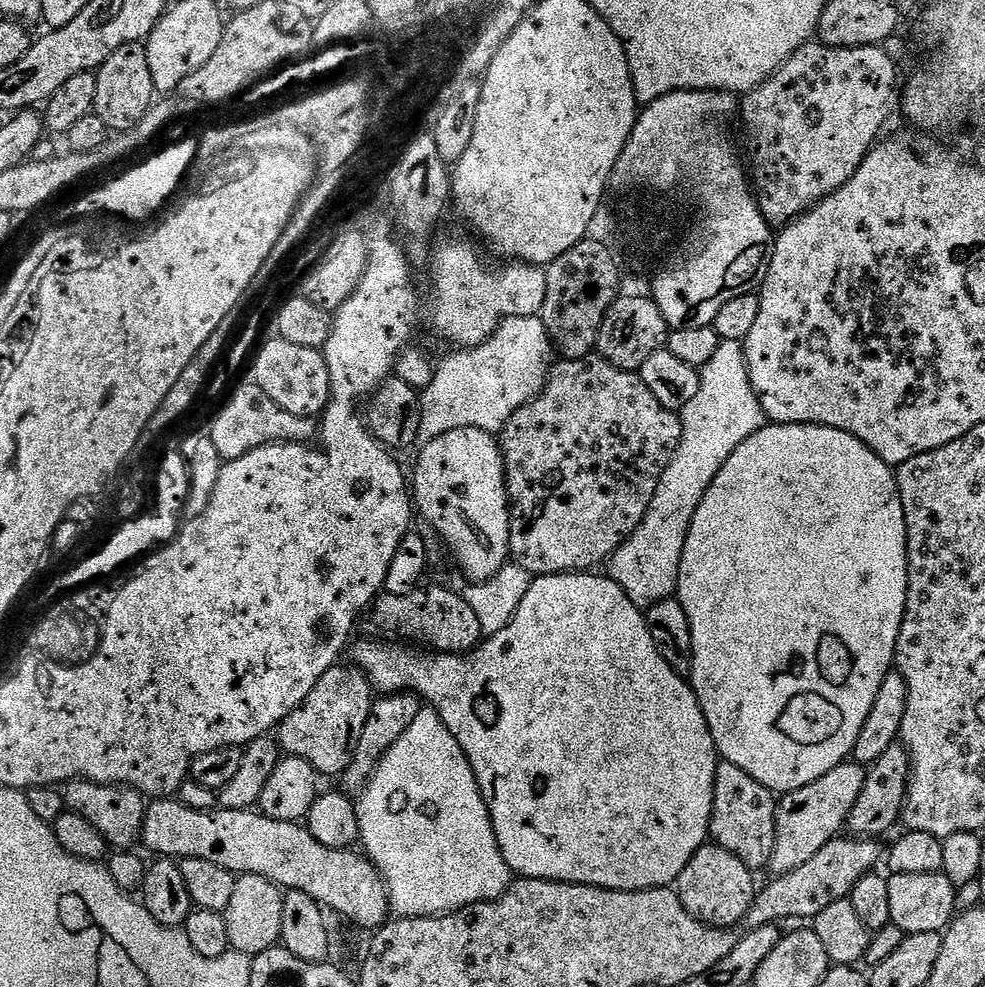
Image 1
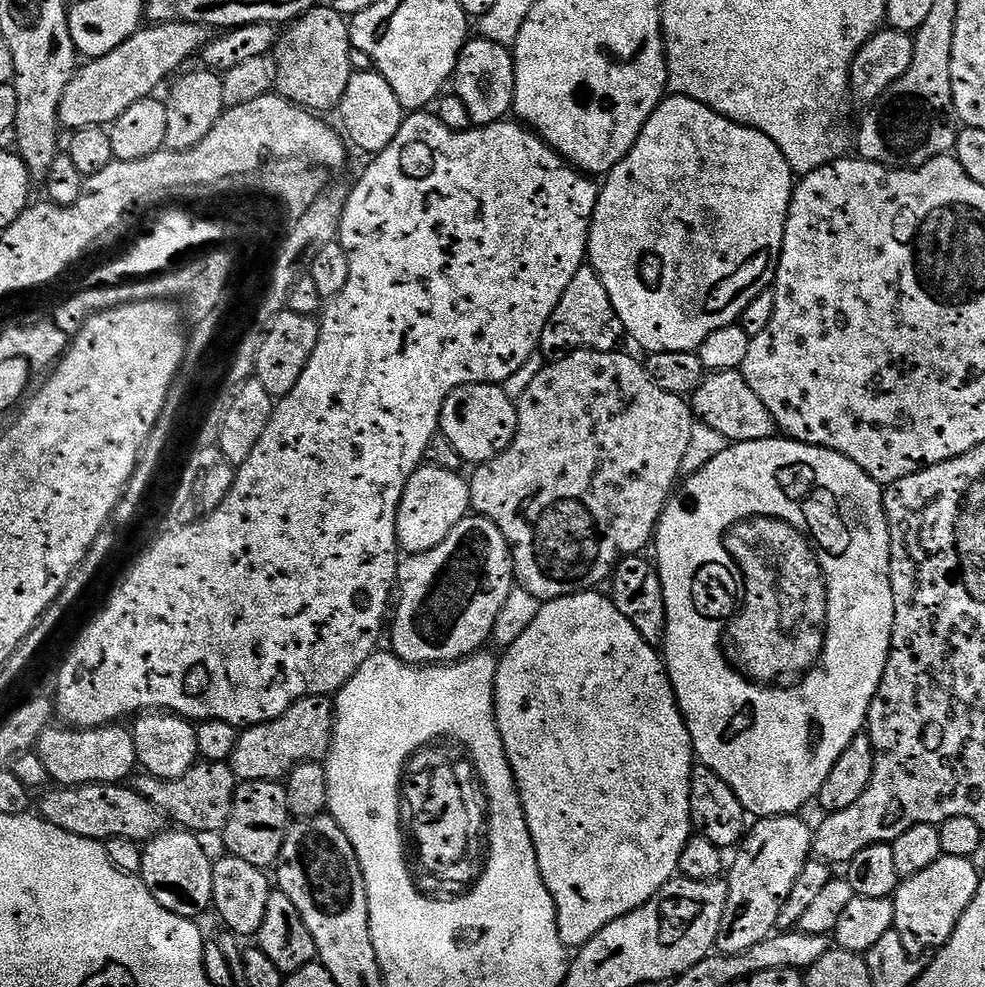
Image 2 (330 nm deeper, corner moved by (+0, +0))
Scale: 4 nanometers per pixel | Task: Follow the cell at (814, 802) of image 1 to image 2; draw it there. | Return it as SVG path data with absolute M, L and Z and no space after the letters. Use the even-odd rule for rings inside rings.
M799 815L770 816L760 818L747 829L742 843L735 849L736 857L730 860L726 872L728 897L722 914L722 926L718 926L715 951L733 956L750 946L758 946L767 936L777 931L776 923L782 906L798 882L798 874L813 855L813 829L808 828Z

